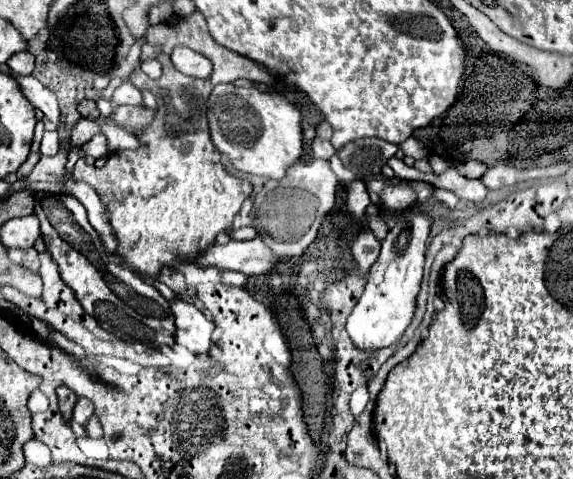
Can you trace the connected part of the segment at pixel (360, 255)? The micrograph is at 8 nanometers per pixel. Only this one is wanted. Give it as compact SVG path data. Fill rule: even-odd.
M371 229L361 231L359 237L355 239L353 247L351 247L351 255L357 261L361 271L369 271L369 267L379 257L379 251L381 251L381 241L373 235Z

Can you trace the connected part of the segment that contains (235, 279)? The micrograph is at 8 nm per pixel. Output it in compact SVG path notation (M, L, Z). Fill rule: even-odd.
M221 271L221 283L223 285L243 285L247 281L247 275L237 271Z

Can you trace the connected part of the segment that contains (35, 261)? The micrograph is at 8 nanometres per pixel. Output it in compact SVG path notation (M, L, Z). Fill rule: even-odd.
M32 247L25 250L25 254L22 260L23 265L32 271L38 272L40 267L39 254Z

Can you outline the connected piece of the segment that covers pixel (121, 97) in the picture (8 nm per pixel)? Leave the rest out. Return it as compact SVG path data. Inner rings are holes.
M125 81L119 89L115 89L111 103L115 107L119 107L119 105L141 105L141 91L131 81Z

